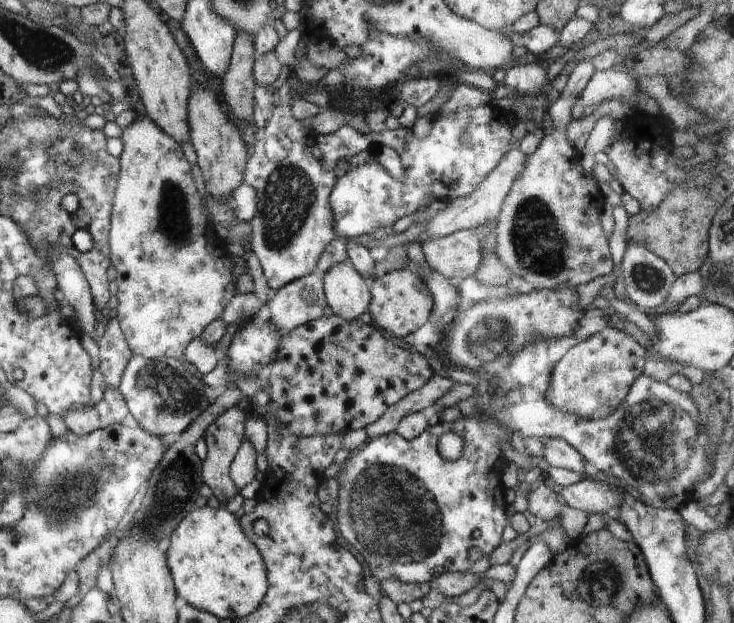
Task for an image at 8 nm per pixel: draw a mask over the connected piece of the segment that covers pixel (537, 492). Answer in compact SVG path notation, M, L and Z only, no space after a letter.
M538 482L528 496L528 508L530 512L540 522L554 520L561 516L560 511L564 508L565 503L562 502L556 495L555 490L542 482Z

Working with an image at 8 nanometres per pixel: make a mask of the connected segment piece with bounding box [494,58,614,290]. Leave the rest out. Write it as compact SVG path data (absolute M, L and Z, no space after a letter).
M585 58L573 66L565 89L559 93L550 106L545 107L552 118L552 132L541 138L538 148L526 156L524 169L512 183L508 196L504 199L501 211L494 224L496 232L495 253L515 278L522 278L533 289L556 290L562 287L576 289L597 276L611 274L614 263L608 248L608 236L601 225L601 214L606 208L604 195L598 187L597 179L586 175L580 165L580 152L567 139L566 127L572 120L570 109L595 73L592 59Z

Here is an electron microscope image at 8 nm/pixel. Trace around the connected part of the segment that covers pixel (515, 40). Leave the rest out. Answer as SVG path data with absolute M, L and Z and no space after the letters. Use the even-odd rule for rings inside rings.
M538 25L523 33L515 31L502 33L511 40L513 46L524 46L529 57L533 54L542 56L559 42L559 32L551 26Z

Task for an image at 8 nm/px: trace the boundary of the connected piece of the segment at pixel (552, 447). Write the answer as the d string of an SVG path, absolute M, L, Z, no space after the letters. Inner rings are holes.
M563 438L543 439L543 456L547 466L560 467L577 473L589 472L585 458Z

